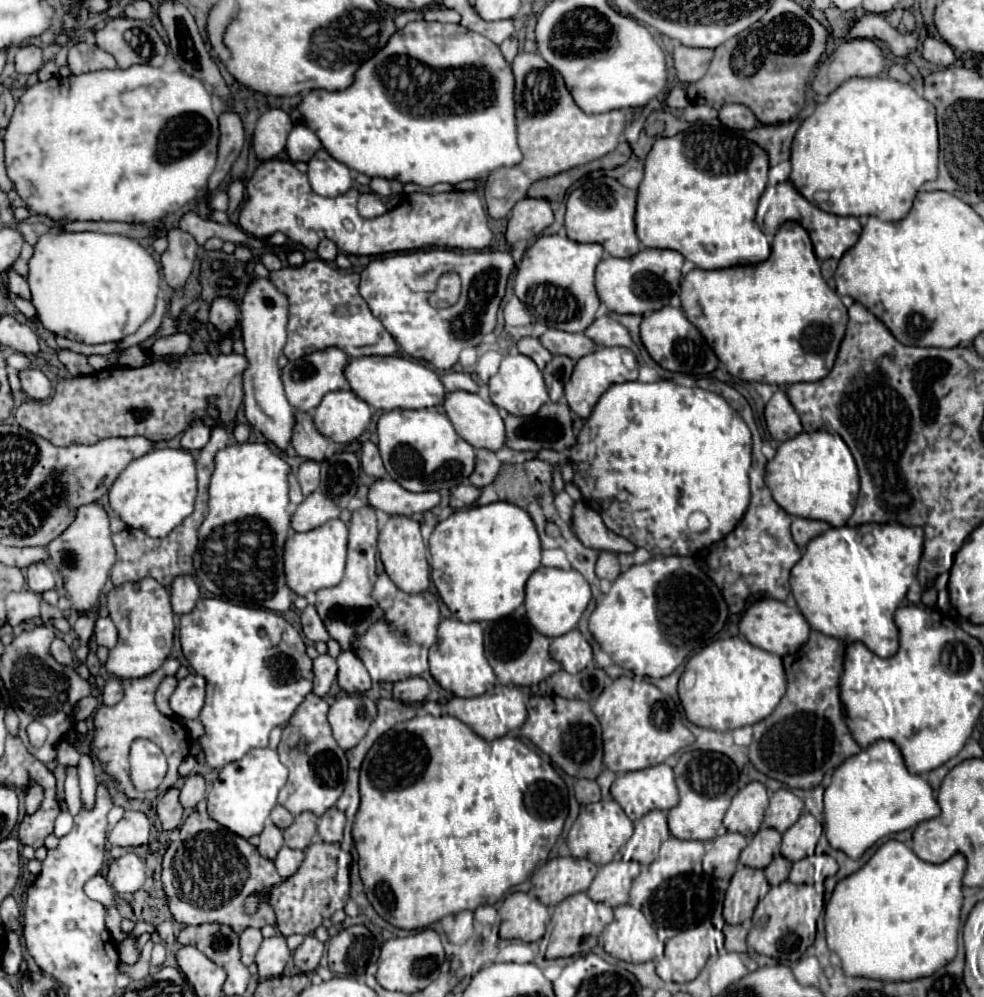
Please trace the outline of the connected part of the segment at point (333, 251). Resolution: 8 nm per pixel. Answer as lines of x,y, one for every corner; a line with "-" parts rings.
325,238
325,240
319,244
317,254
319,254
319,258
321,258
321,260
333,262
333,260
335,260
335,256
337,256
337,246
335,246
331,240
327,240
327,238

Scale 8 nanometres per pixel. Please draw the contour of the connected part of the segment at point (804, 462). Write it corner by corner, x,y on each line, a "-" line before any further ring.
825,430
801,432
785,440
773,460
767,462
765,484
775,502
791,516
823,520
831,526
845,526
853,514
859,494
859,474
855,460
839,434

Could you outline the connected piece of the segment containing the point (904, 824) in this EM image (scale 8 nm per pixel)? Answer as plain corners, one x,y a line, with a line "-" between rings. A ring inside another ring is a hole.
877,740
837,766
833,782
824,792
823,803
825,836
833,848
845,852
849,858
861,858
877,840
941,814
929,782
923,776
907,772
899,748
889,740

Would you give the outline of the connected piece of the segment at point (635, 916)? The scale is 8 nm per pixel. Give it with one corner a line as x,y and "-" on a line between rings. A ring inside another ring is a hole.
623,904
615,908
615,920
603,930
601,944
617,960
649,962
655,958
657,932
641,910

